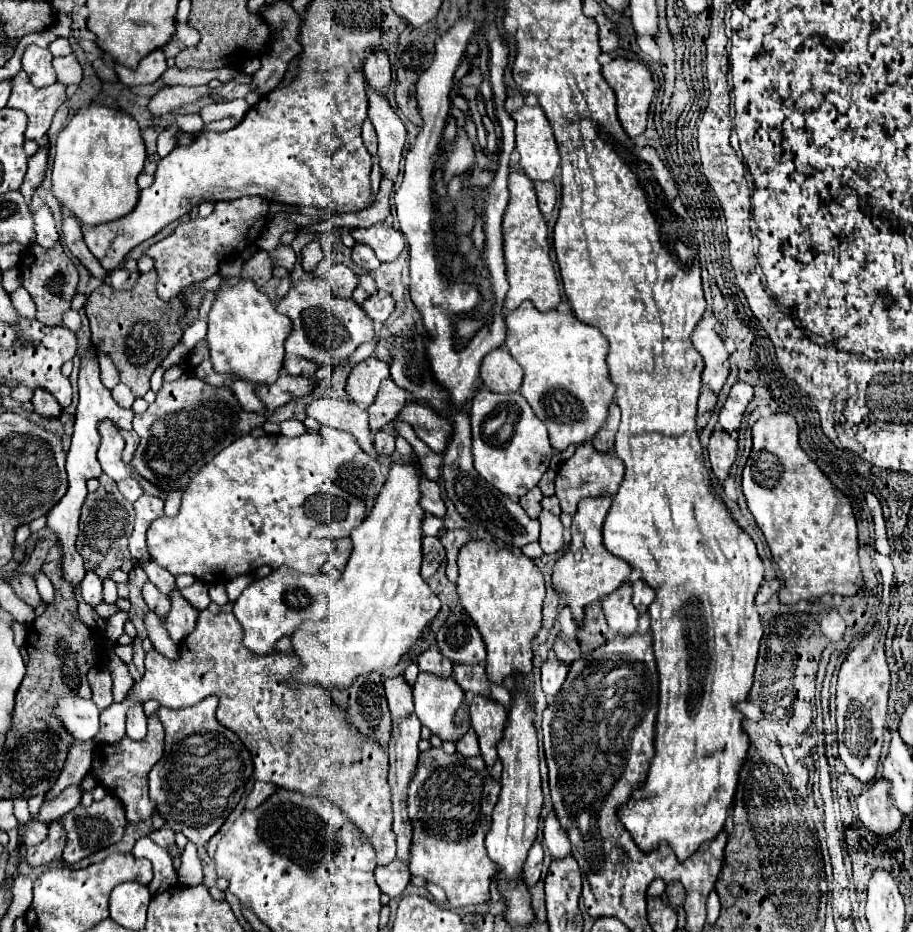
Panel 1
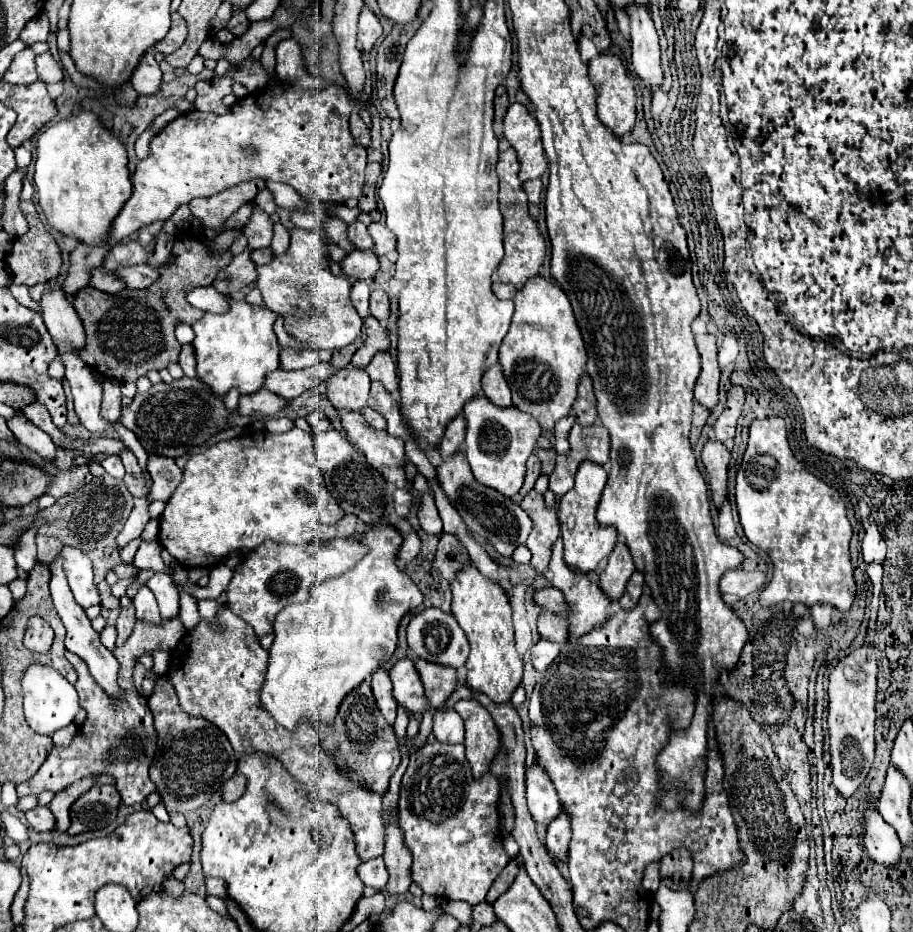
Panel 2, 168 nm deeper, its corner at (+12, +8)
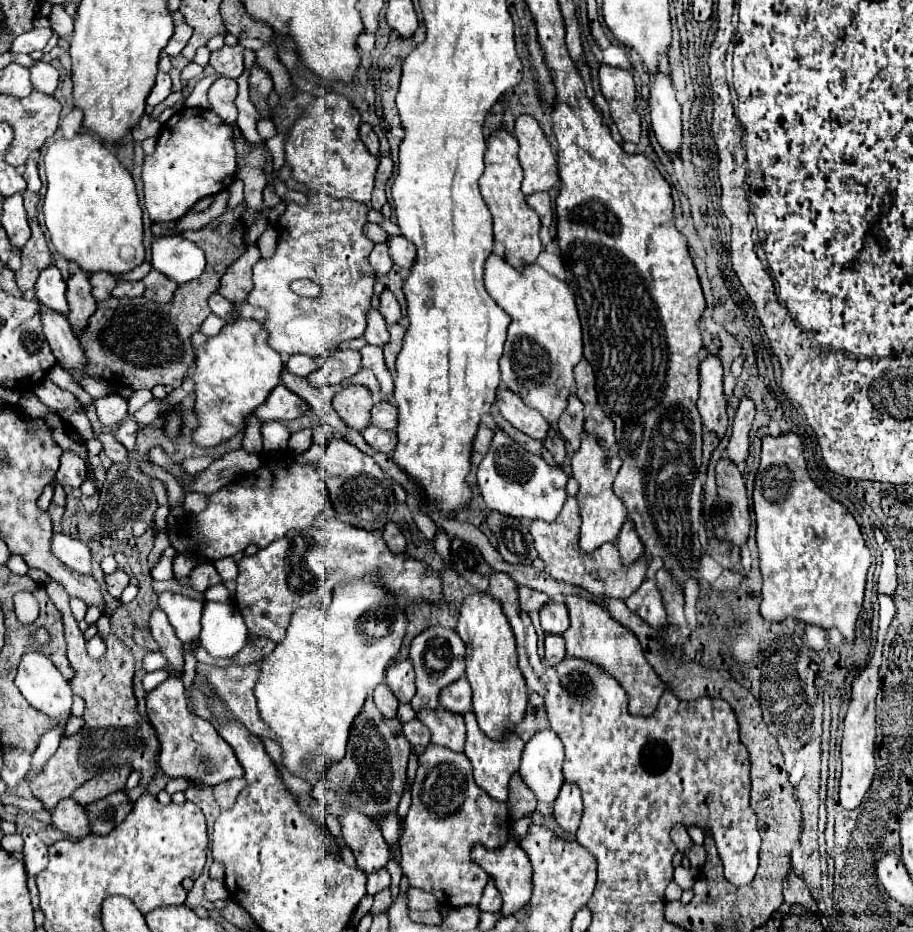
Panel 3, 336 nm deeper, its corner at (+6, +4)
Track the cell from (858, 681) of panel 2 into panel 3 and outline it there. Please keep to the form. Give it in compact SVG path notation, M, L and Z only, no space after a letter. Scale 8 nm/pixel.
M879 650L871 656L867 666L857 672L857 676L851 682L851 700L845 714L845 726L843 726L843 740L841 740L841 760L843 760L843 774L839 780L839 800L841 806L847 810L853 810L861 804L863 796L867 794L873 776L875 776L875 742L877 742L877 706L875 698L879 692L879 666L881 666L881 654Z

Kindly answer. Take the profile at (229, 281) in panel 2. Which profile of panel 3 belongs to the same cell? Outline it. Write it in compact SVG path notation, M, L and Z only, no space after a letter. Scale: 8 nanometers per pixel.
M249 246L241 258L237 262L233 262L233 266L229 266L229 270L223 274L221 278L221 286L219 286L219 294L225 296L231 302L241 302L247 298L249 290L253 288L251 284L251 268L259 262L259 248L257 246Z

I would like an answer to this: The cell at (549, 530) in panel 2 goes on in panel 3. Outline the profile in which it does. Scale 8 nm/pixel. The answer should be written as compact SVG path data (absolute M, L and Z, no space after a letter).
M575 498L565 500L563 510L559 512L559 516L553 522L535 520L529 524L531 536L535 540L535 550L537 550L539 558L545 562L545 574L549 574L555 580L563 580L573 586L585 588L593 596L609 596L609 598L623 598L623 600L627 596L631 596L645 580L645 572L647 572L645 558L641 558L641 562L637 562L637 566L631 566L631 568L621 566L615 544L601 546L601 550L595 550L593 554L585 554L577 546L579 526L581 526L581 518L579 518L579 506L577 506Z

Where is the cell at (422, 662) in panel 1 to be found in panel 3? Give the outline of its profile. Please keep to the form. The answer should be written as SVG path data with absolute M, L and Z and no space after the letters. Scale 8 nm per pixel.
M459 678L457 682L445 686L439 694L439 706L457 714L471 710L471 688L467 678Z

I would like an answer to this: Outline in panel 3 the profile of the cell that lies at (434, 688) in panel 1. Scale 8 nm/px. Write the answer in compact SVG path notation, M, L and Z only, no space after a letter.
M403 660L389 666L389 674L385 676L387 686L393 690L393 694L399 698L401 704L411 702L415 696L415 674L413 674L413 662Z

